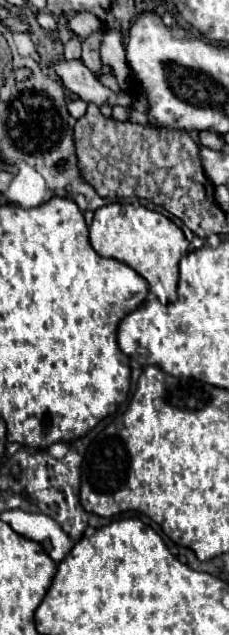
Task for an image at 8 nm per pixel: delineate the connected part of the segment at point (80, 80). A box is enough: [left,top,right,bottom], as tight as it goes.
[55,61,133,107]

